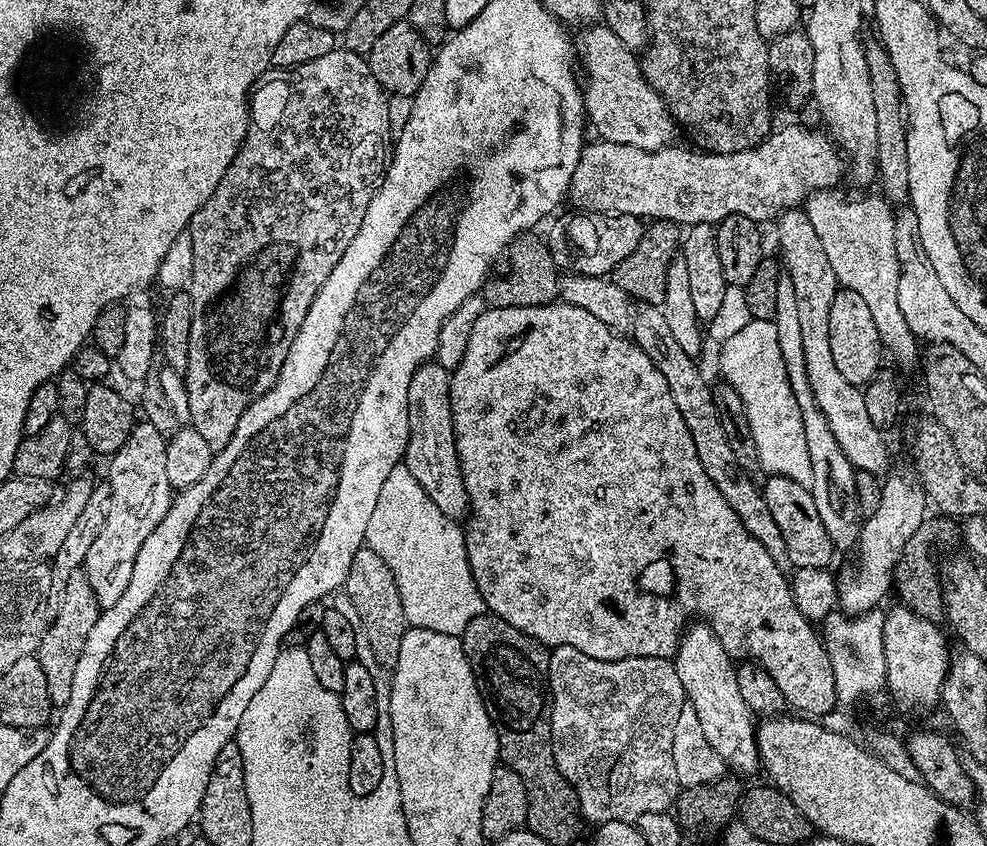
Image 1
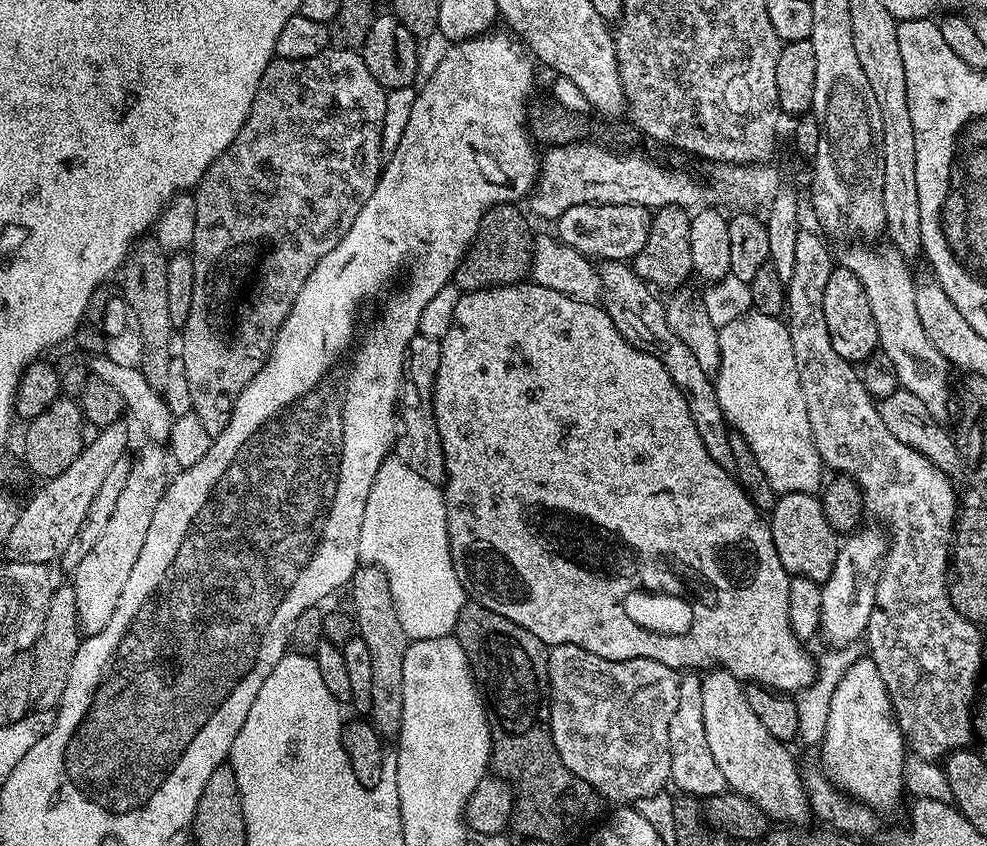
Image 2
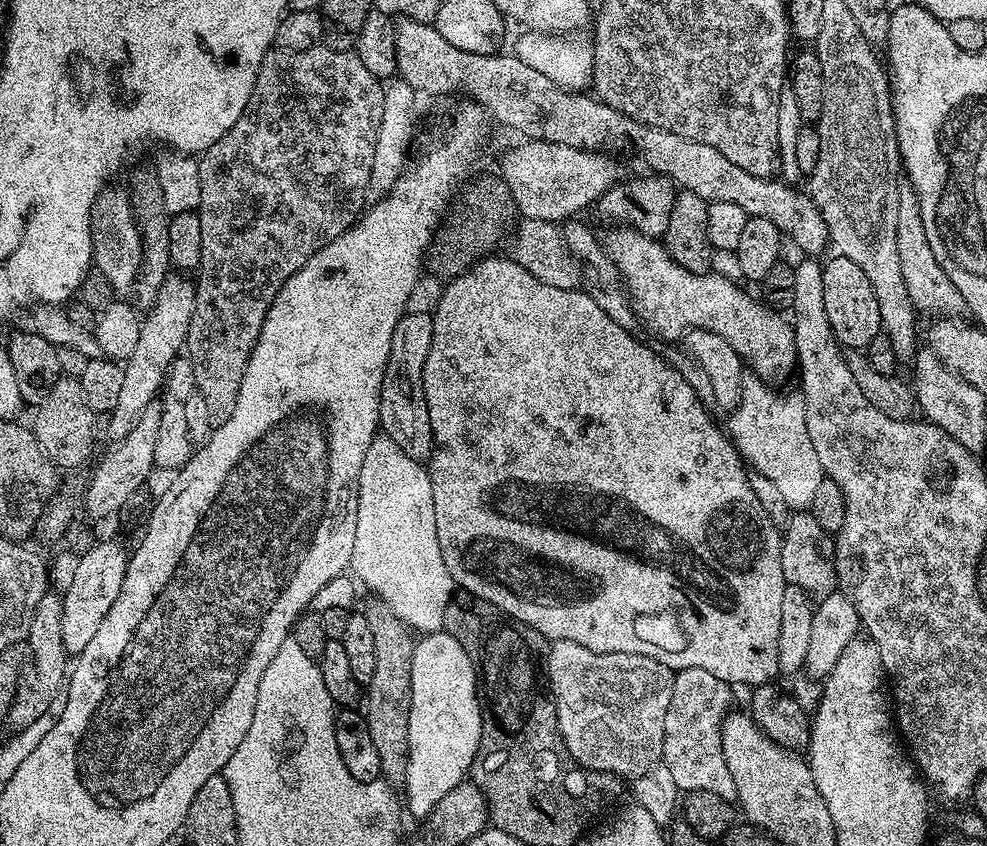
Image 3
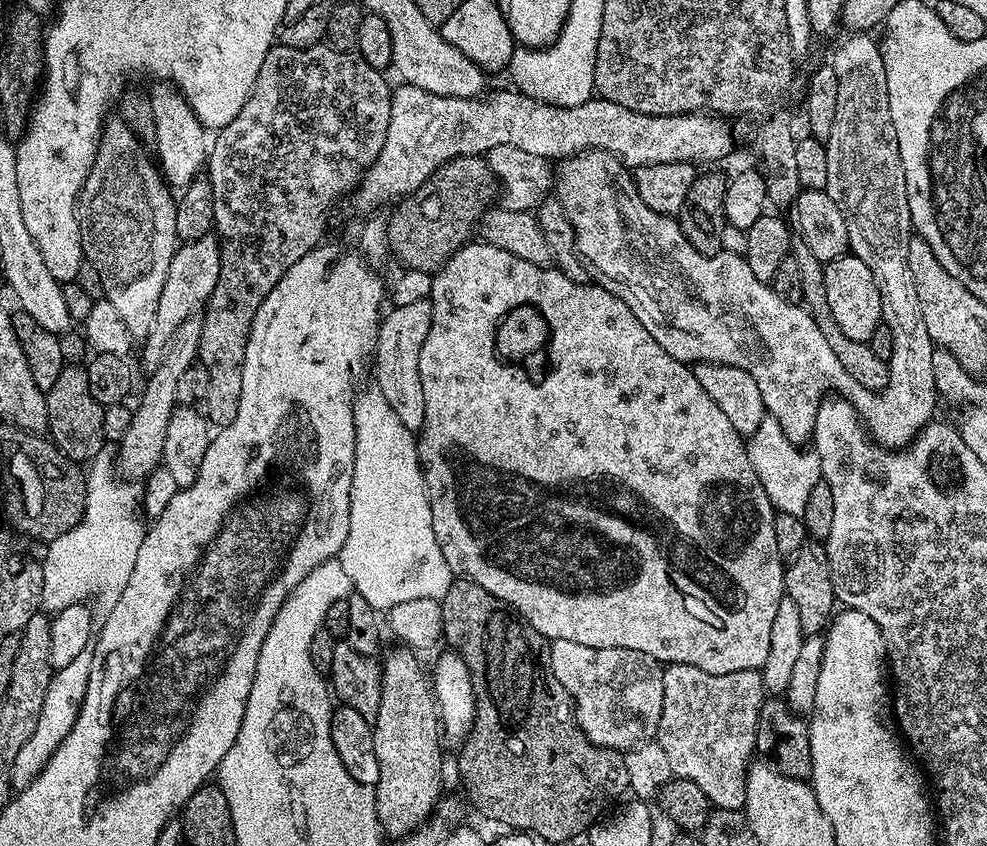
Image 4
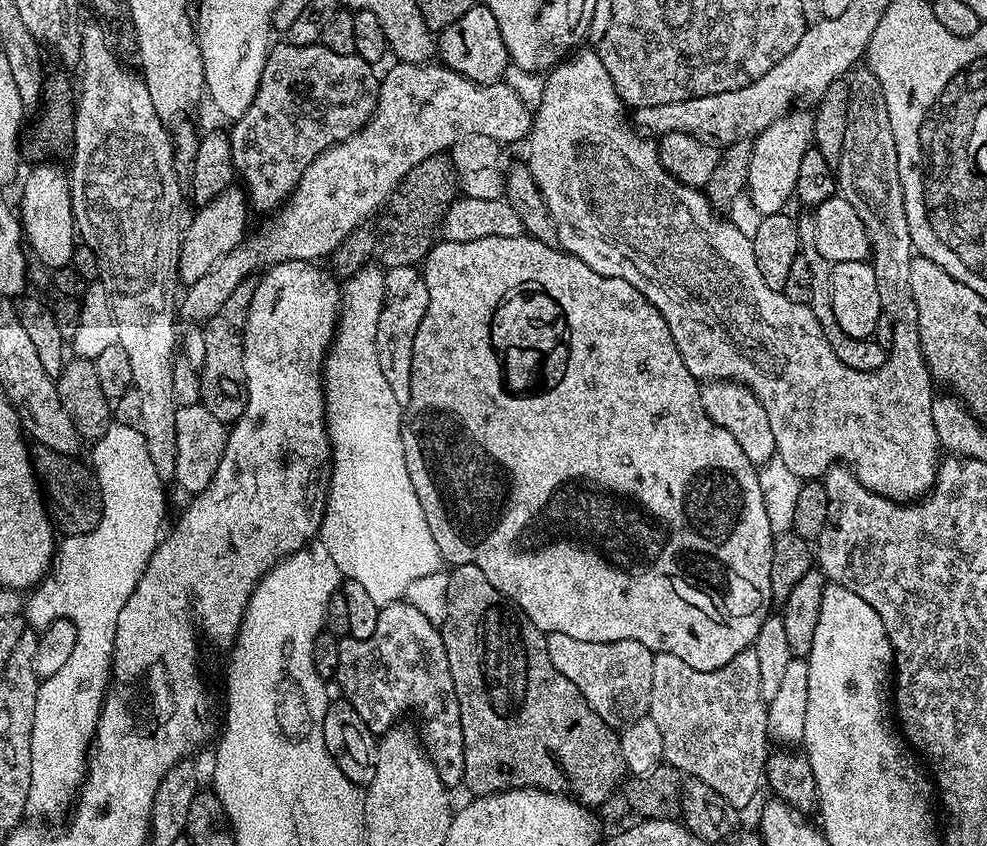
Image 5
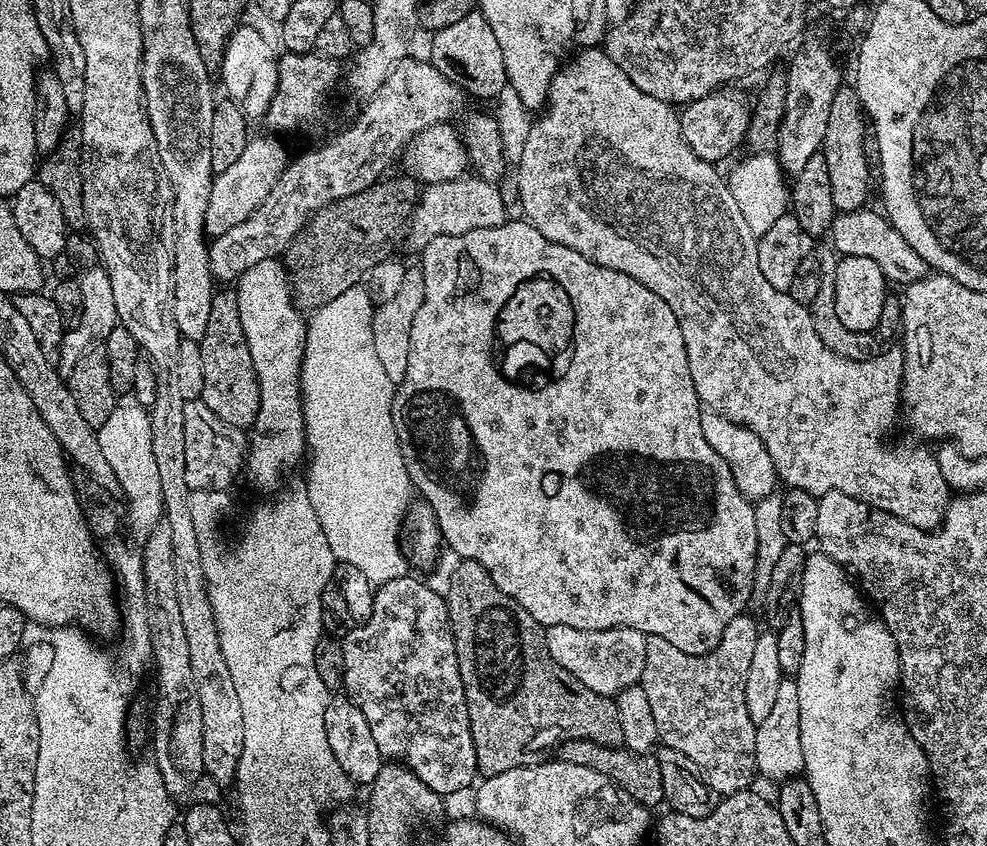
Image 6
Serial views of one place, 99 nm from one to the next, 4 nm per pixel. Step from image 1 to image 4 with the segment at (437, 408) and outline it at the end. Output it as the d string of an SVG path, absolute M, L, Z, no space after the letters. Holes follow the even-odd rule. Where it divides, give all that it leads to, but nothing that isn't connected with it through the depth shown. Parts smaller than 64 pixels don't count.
M431 299L422 302L410 302L407 306L392 306L383 313L374 365L376 364L375 387L390 402L390 410L398 414L402 426L412 433L419 433L424 421L424 399L422 398L422 378L418 378L418 354L422 354L422 342L426 342L426 334L430 334L430 318L432 317Z

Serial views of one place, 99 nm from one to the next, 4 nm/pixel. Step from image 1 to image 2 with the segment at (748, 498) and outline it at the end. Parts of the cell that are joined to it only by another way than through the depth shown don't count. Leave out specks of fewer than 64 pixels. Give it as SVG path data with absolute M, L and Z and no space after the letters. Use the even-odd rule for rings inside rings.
M606 260L599 265L598 271L602 307L610 314L618 334L622 334L622 338L626 338L626 342L633 344L640 352L658 358L658 362L662 362L662 366L666 366L666 374L670 374L670 378L674 378L674 386L678 386L682 398L686 398L686 406L690 406L690 418L694 418L694 426L698 426L698 434L702 434L702 446L706 446L706 454L710 454L710 458L714 458L714 462L718 462L723 468L731 469L730 427L727 418L723 416L722 407L719 406L713 377L706 370L702 370L702 366L698 366L698 358L694 358L694 350L688 349L686 342L682 342L682 338L678 338L678 334L674 334L674 330L670 330L665 301L656 297L659 295L633 270L631 263L623 260Z

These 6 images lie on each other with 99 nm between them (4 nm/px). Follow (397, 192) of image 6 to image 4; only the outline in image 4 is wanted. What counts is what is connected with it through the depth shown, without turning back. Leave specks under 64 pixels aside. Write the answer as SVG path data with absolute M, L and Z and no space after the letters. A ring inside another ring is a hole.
M483 155L478 156L456 156L452 160L446 161L418 190L409 192L395 205L396 208L388 220L388 246L393 257L397 256L401 260L401 265L431 272L433 274L440 271L450 257L473 239L474 229L485 211L497 203L498 185L494 178L487 159Z

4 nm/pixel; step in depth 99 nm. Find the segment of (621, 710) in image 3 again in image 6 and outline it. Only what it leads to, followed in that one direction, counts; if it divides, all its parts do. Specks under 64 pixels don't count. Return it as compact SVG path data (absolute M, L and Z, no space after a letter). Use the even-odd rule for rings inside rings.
M547 626L544 628L544 641L546 650L550 650L550 658L562 666L582 686L594 690L594 694L616 698L620 692L627 687L634 687L640 684L642 670L646 666L646 642L648 637L633 628L607 628L606 630L574 630L574 626Z

